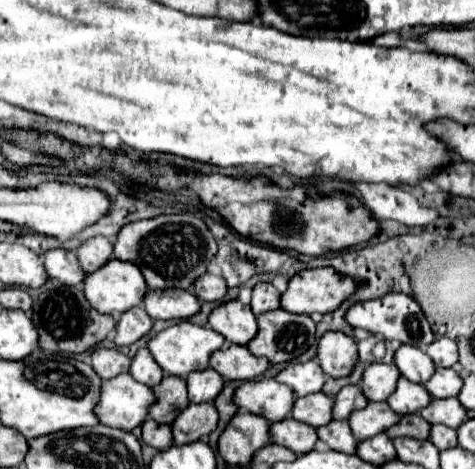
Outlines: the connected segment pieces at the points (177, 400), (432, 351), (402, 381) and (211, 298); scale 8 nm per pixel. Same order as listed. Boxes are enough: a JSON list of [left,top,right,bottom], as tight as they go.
[[148,376,188,424],[426,336,458,368],[386,378,432,414],[190,272,226,302]]

